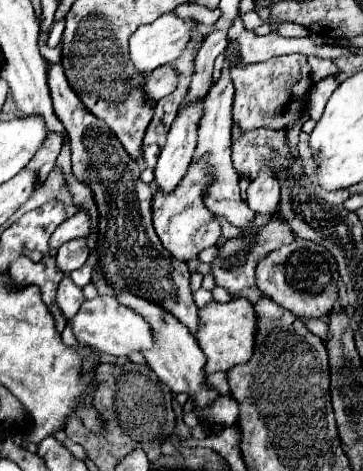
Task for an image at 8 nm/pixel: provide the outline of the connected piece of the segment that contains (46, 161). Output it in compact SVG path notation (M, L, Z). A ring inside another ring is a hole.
M50 133L48 143L44 143L44 147L32 157L32 163L28 163L28 169L40 173L40 183L56 167L56 159L60 155L62 145L64 145L64 137L60 133Z

